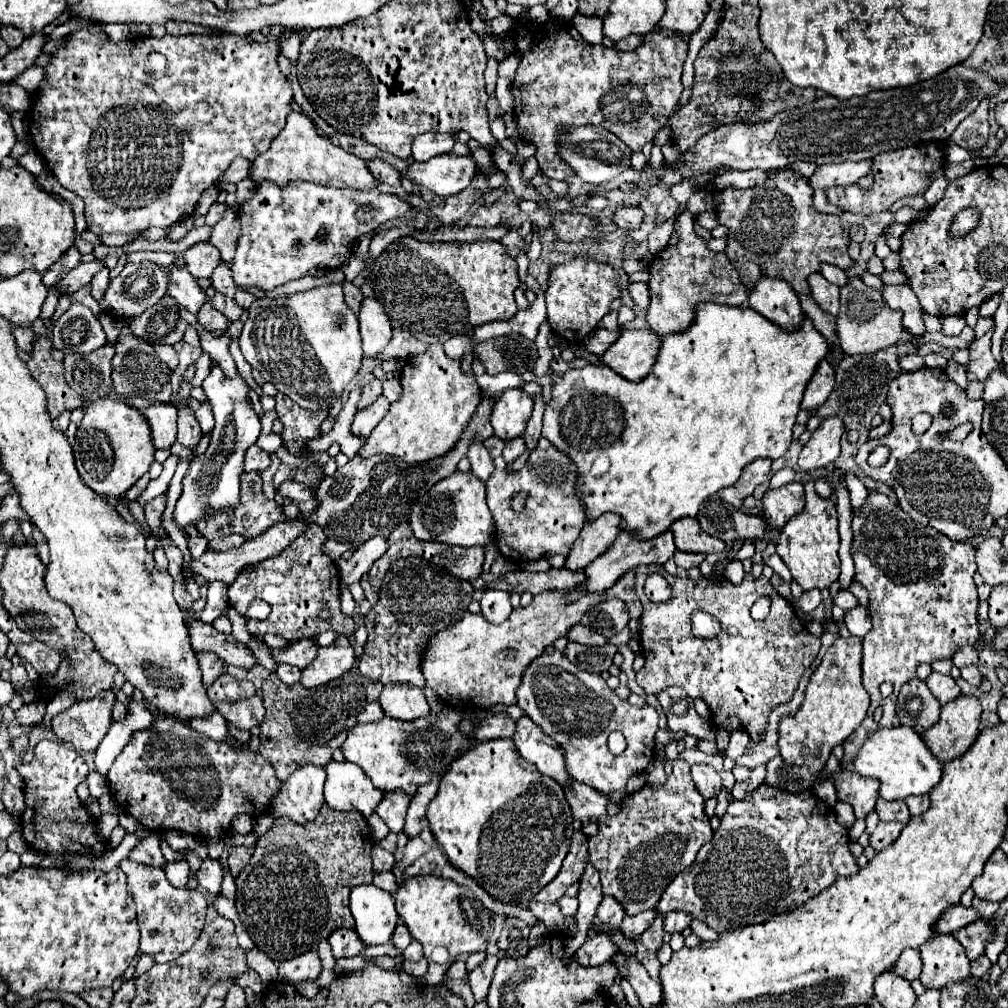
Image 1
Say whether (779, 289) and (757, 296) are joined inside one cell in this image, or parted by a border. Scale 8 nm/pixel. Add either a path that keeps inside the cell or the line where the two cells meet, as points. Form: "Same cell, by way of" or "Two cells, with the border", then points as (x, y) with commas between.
Same cell, by way of (771, 299)

